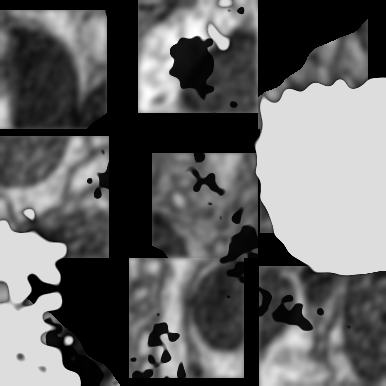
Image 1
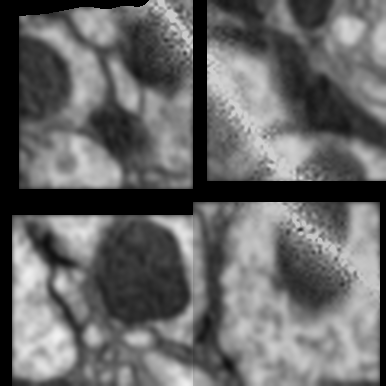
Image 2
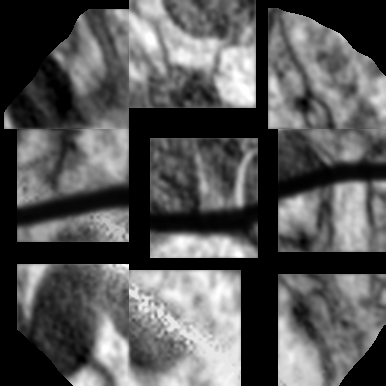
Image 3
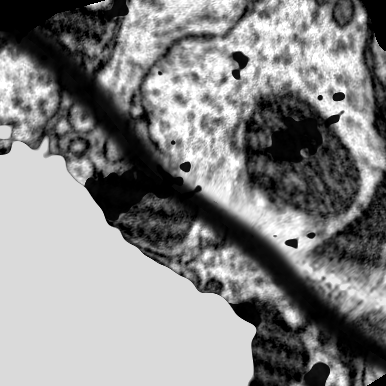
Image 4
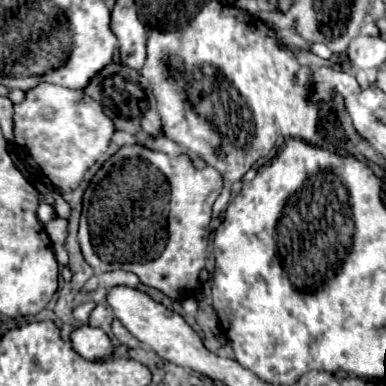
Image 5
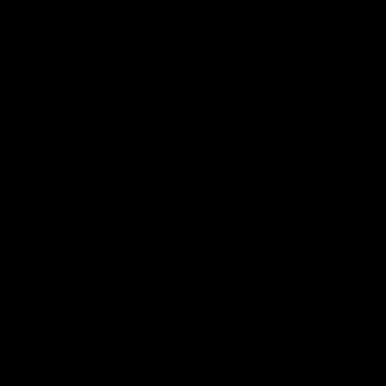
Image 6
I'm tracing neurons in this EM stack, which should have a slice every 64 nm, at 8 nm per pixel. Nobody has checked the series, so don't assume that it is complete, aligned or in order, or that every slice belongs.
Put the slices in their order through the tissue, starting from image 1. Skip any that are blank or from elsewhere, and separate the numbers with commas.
1, 3, 5, 2, 4

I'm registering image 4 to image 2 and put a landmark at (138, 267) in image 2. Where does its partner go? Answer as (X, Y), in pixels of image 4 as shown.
(155, 211)

